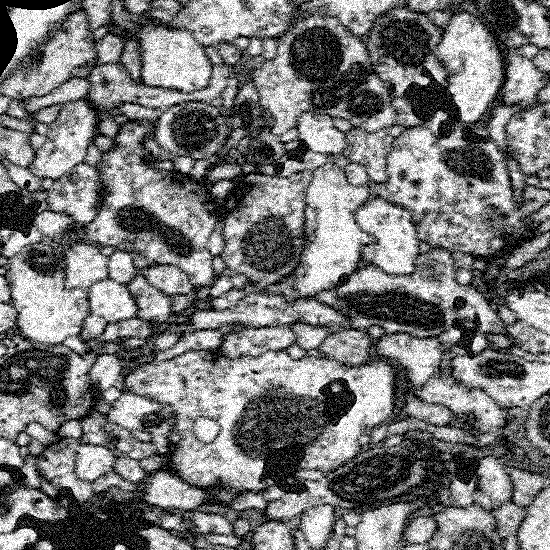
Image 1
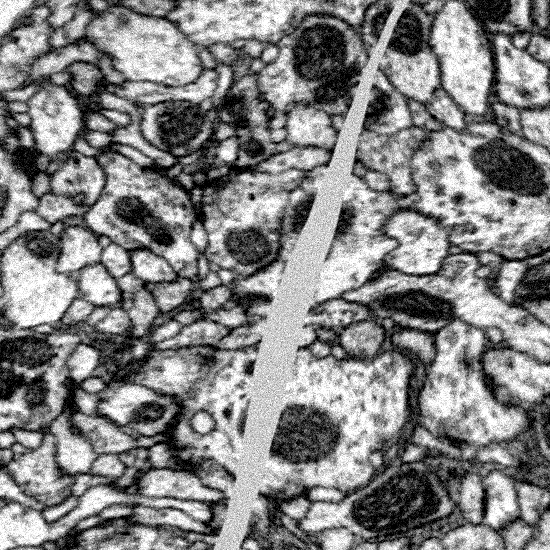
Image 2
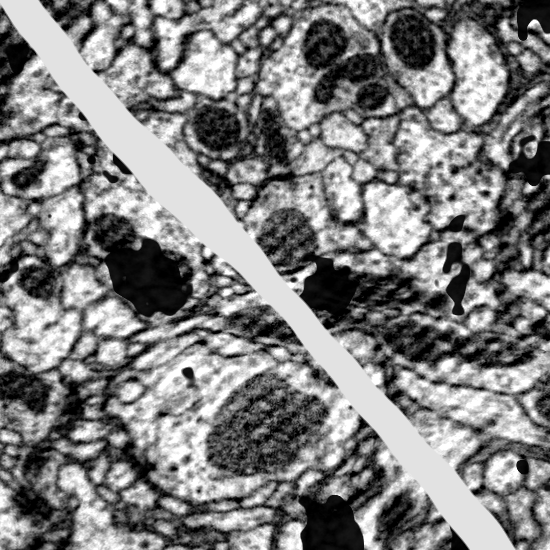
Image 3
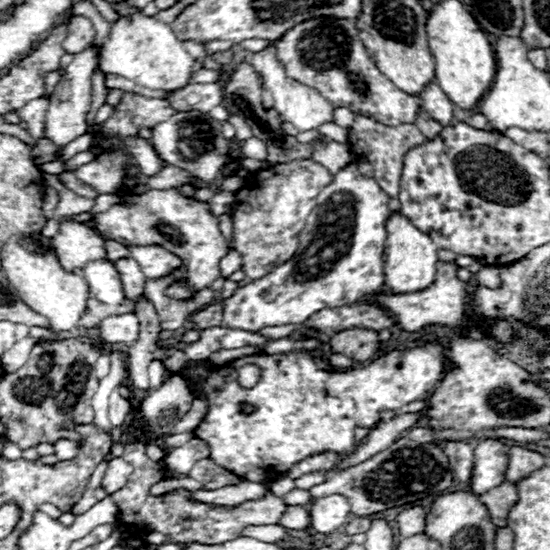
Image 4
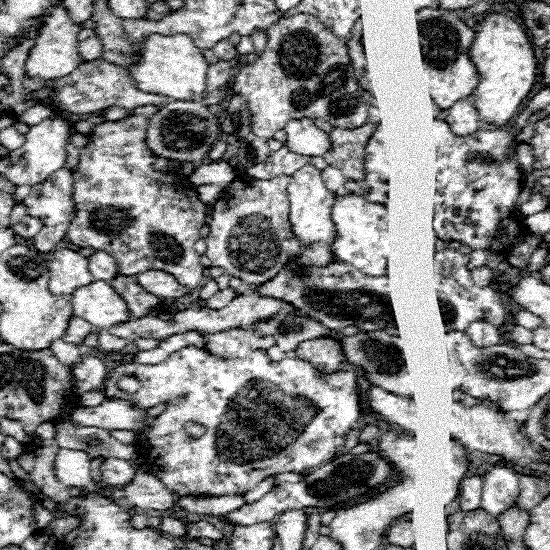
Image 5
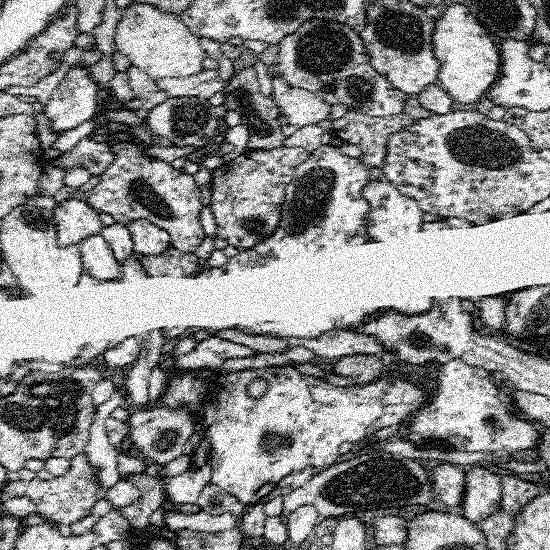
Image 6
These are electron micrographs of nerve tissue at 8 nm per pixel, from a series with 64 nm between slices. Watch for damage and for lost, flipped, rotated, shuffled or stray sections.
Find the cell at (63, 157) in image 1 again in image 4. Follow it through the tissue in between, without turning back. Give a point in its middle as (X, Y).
(65, 119)

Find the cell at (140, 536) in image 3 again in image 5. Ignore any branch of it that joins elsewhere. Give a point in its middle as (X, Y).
(106, 546)

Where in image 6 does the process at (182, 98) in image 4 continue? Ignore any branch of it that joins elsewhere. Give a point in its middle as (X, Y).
(206, 84)

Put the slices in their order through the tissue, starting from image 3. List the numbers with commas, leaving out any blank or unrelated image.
3, 5, 1, 2, 6, 4

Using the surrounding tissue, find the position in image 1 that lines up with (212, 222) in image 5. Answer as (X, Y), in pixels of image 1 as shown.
(225, 221)

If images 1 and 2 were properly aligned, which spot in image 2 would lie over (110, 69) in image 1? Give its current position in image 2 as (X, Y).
(82, 63)

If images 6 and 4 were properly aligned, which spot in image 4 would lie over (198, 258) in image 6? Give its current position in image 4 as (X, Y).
(212, 288)

